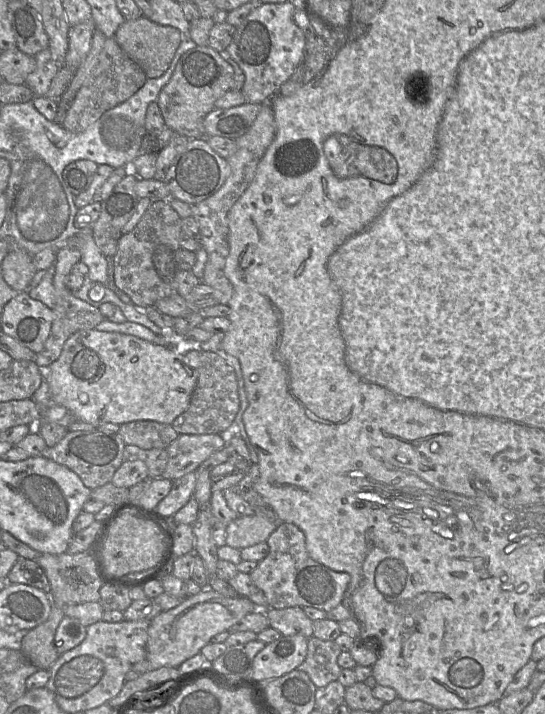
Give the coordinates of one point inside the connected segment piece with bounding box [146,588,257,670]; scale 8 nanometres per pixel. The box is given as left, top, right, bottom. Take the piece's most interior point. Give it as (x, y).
(174, 636)

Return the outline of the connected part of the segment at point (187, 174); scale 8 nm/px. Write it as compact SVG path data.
M207 138L190 139L184 150L177 155L170 166L164 182L171 197L189 204L198 204L216 193L229 175L227 160L219 156L208 144Z

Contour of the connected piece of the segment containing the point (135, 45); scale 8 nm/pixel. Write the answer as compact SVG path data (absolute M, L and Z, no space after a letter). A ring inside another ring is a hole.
M141 15L135 20L126 20L122 23L113 37L121 49L143 69L148 78L158 78L169 68L183 35L187 34L182 34L174 27L157 24Z

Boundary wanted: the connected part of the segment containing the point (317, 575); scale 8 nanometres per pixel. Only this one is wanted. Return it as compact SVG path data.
M279 522L266 542L268 555L257 563L249 575L264 593L269 608L315 607L328 612L343 603L350 583L349 573L334 571L313 560L306 549L305 535L298 526Z

